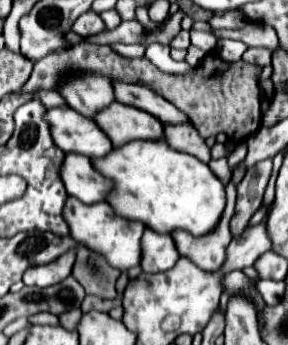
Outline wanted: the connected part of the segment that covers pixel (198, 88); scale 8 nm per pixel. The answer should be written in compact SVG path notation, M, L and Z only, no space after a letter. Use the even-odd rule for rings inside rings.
M76 43L70 49L50 53L42 61L34 63L32 77L20 89L20 93L36 93L36 89L56 89L58 77L66 69L92 69L108 75L110 79L122 79L126 83L144 83L162 95L166 101L176 105L182 113L188 115L190 123L206 139L210 135L226 133L232 143L246 141L260 127L260 95L258 95L258 75L262 67L250 65L246 61L228 63L220 59L216 51L208 53L204 61L186 75L162 73L146 57L122 57L110 49L110 45L96 43Z

